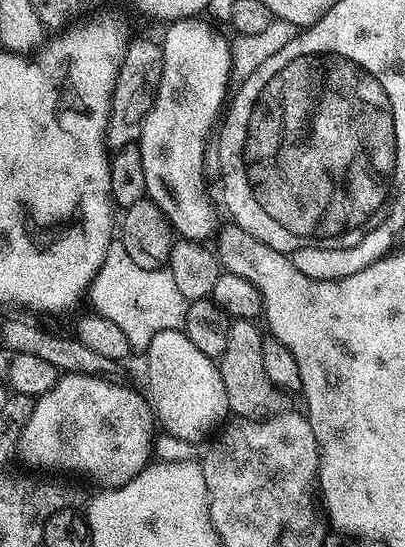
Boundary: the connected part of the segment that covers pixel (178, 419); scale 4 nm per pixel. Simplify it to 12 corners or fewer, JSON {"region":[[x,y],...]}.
{"region":[[156,334],[146,394],[167,435],[197,444],[231,411],[217,361]]}

